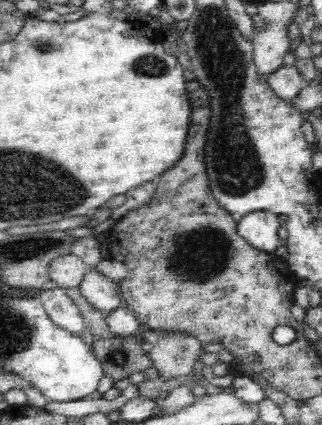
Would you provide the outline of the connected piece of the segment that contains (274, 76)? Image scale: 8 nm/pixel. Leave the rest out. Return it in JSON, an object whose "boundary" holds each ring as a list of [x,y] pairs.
{"boundary":[[[284,63],[280,67],[272,67],[266,75],[266,81],[276,91],[276,95],[288,103],[294,103],[294,99],[306,87],[298,69],[294,65],[284,65]]]}

